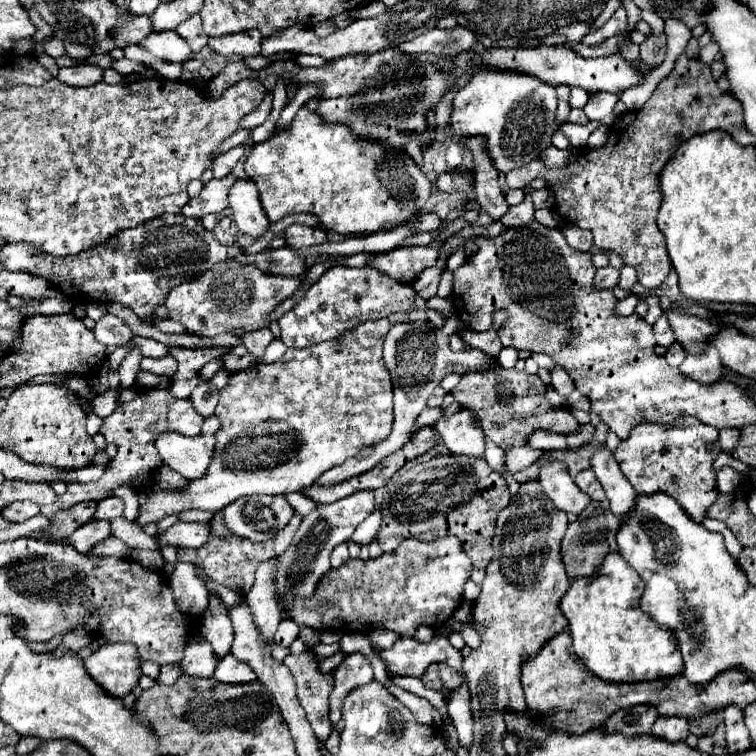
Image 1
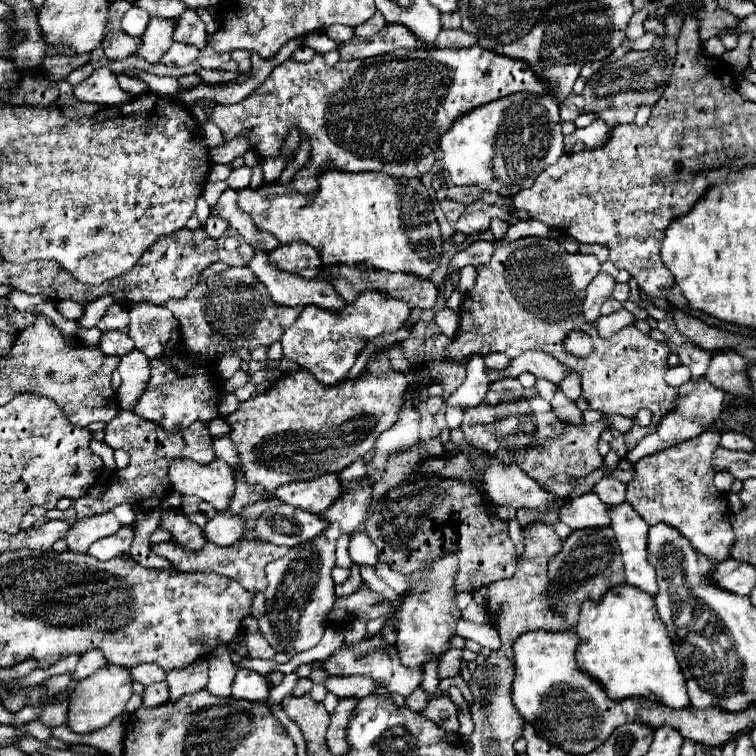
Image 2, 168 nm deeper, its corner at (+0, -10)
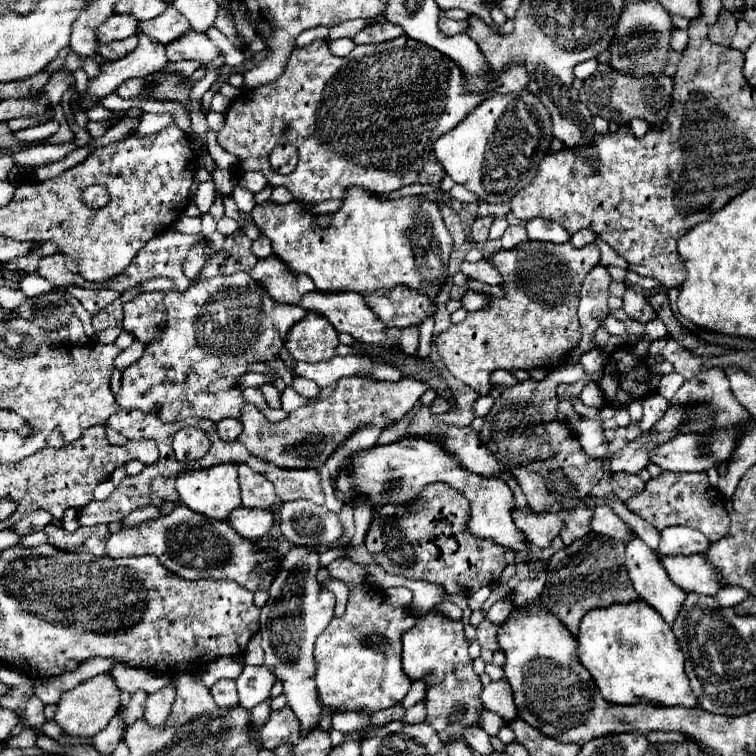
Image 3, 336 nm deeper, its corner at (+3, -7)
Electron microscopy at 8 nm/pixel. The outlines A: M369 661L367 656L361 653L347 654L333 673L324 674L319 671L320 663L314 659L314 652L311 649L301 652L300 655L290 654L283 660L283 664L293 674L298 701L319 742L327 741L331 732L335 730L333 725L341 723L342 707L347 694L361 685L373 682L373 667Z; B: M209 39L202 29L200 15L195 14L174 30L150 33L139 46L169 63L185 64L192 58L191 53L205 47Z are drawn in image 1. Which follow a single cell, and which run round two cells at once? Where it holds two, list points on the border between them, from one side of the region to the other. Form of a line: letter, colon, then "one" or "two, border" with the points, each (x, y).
A: two, border (333, 673), (333, 686), (327, 699), (327, 716), (333, 724)
B: two, border (174, 29), (186, 41), (192, 51)

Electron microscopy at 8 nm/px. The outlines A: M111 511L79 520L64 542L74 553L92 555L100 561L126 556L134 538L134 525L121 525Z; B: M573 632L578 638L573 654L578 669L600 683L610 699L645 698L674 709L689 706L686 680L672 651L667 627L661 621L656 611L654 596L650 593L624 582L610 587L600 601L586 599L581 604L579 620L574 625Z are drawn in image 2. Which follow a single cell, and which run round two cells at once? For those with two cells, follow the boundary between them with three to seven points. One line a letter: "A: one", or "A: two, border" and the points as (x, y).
A: two, border (122, 526), (111, 534), (95, 540), (87, 548), (88, 553)
B: one

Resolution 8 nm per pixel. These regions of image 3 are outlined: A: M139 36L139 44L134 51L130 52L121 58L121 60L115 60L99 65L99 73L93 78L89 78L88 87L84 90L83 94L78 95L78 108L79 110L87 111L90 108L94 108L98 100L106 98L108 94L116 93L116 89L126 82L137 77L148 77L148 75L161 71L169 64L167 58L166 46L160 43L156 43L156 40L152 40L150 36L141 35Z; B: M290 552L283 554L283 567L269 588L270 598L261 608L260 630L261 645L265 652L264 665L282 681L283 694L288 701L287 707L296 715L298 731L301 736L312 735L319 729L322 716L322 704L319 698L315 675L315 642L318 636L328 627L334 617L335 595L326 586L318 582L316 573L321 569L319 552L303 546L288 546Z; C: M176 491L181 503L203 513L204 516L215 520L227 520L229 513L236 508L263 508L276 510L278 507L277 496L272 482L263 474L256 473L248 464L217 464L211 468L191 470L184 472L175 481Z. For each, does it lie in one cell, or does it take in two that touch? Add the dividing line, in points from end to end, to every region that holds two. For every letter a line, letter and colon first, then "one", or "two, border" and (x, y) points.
A: one
B: one
C: two, border (237, 465), (239, 486), (241, 506)

